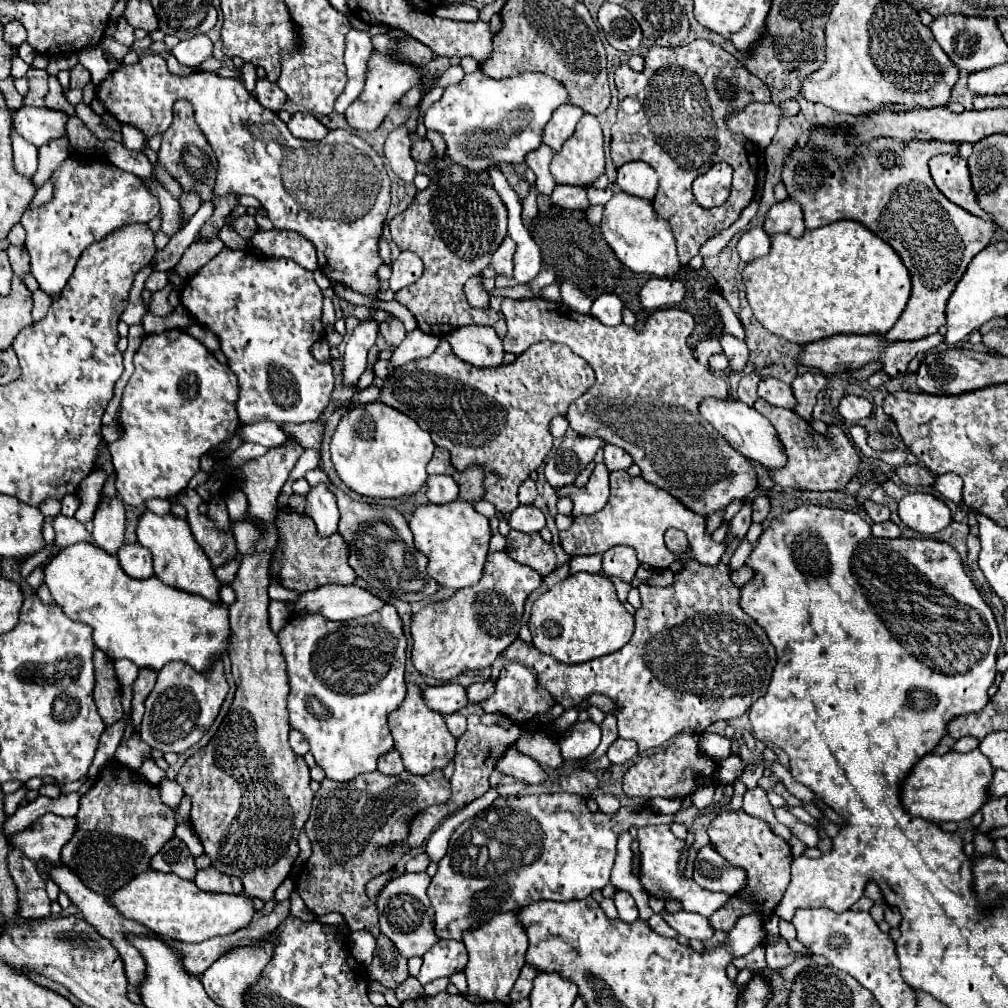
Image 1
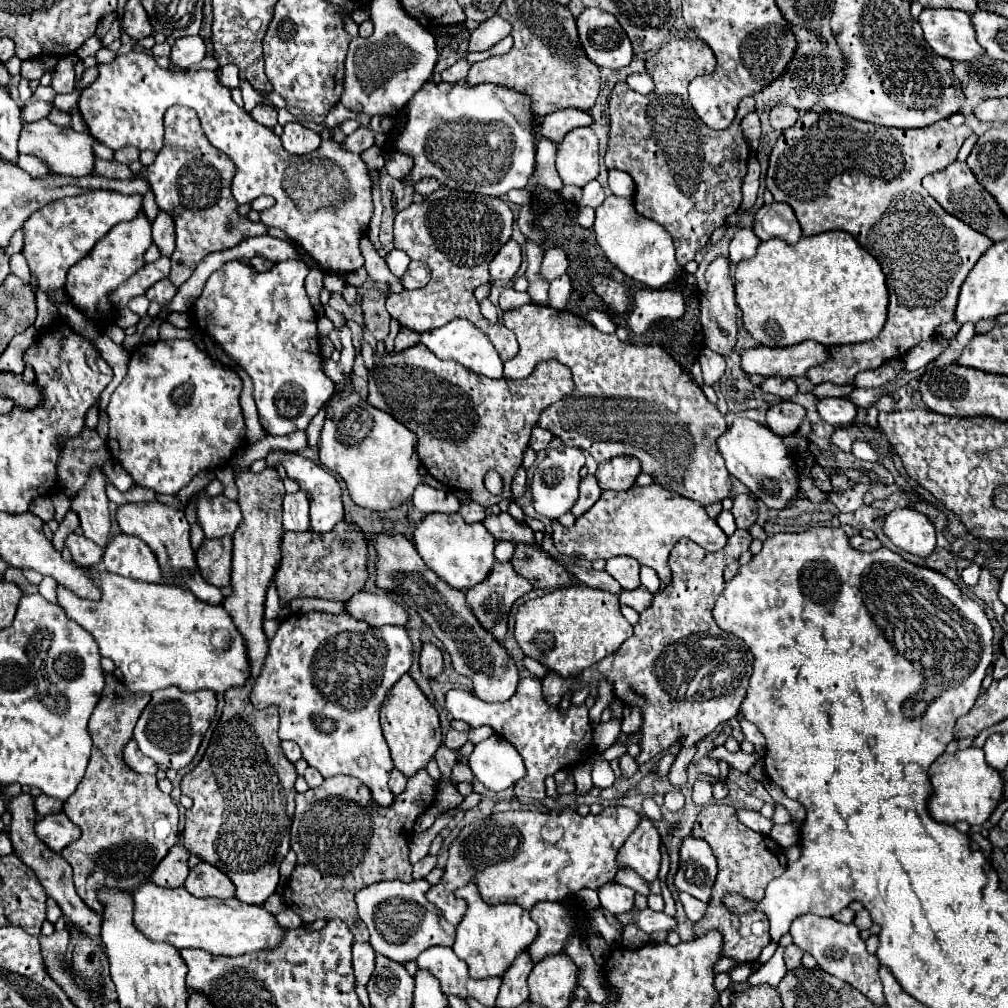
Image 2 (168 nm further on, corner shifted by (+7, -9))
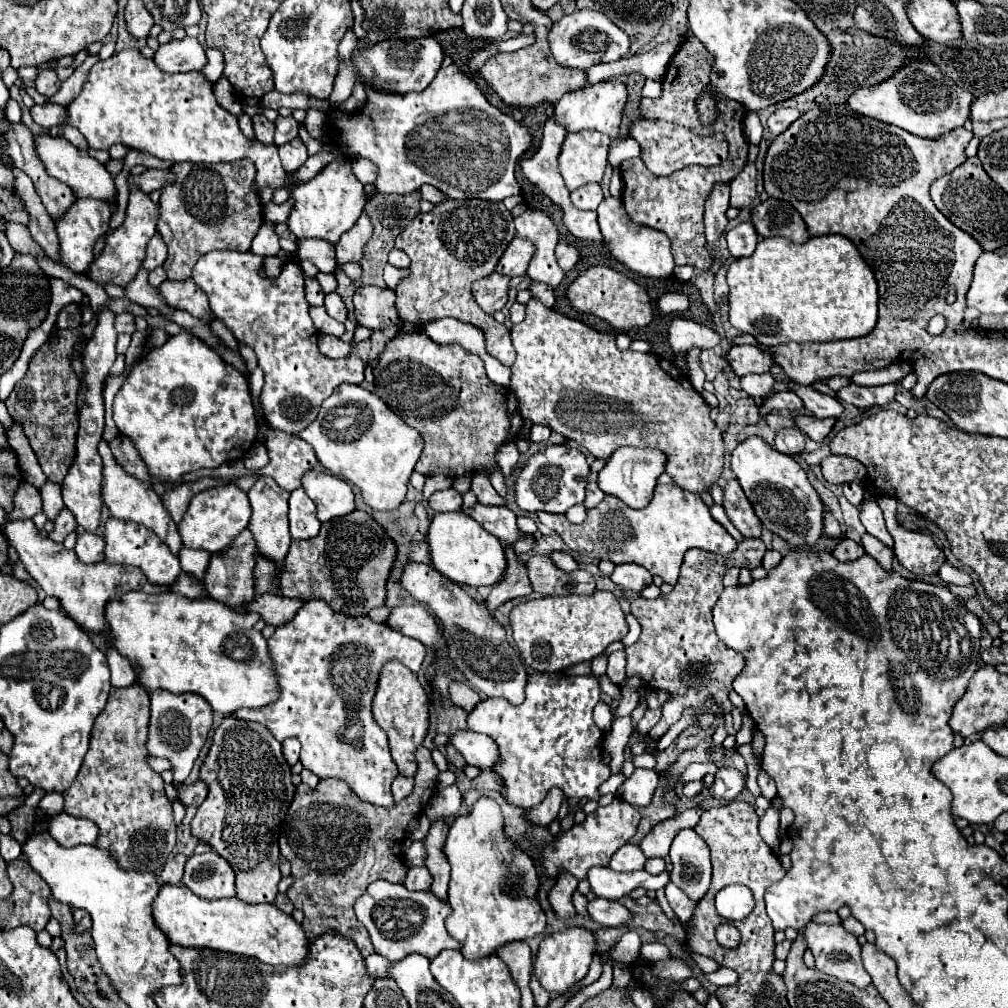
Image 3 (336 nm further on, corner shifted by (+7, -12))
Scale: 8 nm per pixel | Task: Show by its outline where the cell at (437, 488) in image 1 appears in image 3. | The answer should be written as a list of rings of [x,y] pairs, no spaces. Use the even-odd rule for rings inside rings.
[[[445,489],[437,491],[429,497],[429,507],[431,511],[459,511],[461,509],[461,495],[455,489]]]

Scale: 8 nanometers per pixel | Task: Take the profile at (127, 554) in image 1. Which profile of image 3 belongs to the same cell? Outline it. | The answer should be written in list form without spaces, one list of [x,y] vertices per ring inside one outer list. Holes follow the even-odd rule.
[[[109,517],[109,521],[105,523],[105,543],[107,543],[105,545],[105,563],[139,567],[153,585],[171,587],[177,581],[177,577],[181,575],[181,565],[179,565],[177,557],[169,551],[167,545],[163,545],[163,541],[157,535],[153,535],[143,525]]]

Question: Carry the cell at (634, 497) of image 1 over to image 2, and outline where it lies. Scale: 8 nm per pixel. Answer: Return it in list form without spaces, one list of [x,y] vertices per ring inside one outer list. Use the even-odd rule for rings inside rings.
[[[633,486],[625,494],[607,490],[571,528],[561,526],[557,520],[551,524],[553,540],[561,554],[583,556],[585,560],[609,560],[613,556],[633,556],[641,566],[649,566],[657,572],[663,584],[671,580],[669,554],[681,538],[689,538],[709,552],[717,552],[727,544],[727,534],[707,516],[703,504],[683,498],[665,486]]]

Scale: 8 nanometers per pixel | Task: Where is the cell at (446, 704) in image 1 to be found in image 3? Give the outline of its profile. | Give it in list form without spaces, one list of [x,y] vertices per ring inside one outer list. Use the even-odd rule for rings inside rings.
[[[533,673],[529,675],[525,695],[525,701],[517,707],[505,699],[483,699],[467,713],[467,729],[493,737],[501,749],[501,765],[497,767],[497,773],[505,781],[509,803],[531,809],[547,797],[551,787],[563,789],[563,793],[569,797],[571,811],[581,797],[599,799],[597,789],[611,775],[609,767],[601,765],[603,733],[593,723],[593,707],[599,703],[601,695],[599,683],[593,677],[553,677],[547,673]]]

